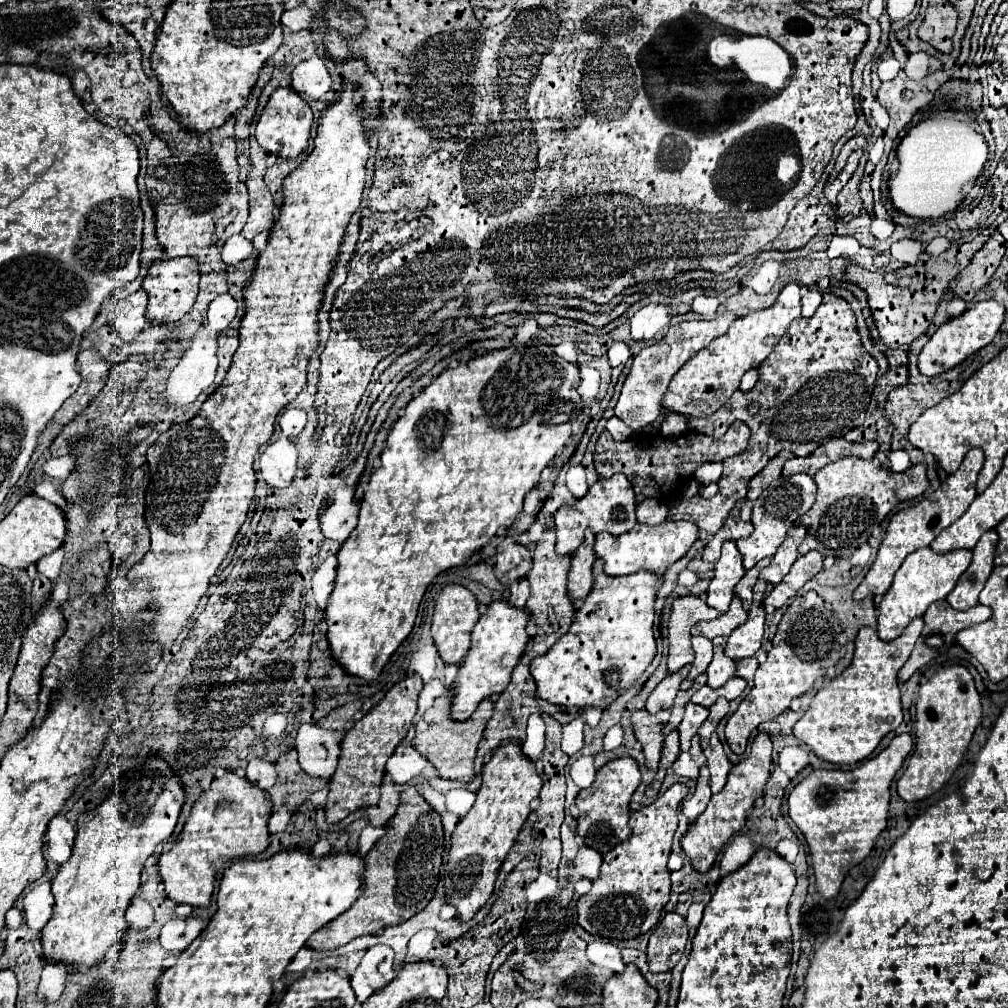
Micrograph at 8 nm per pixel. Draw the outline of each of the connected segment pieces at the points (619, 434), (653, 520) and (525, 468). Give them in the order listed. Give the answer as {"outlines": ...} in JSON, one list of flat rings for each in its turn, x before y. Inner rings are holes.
{"outlines":[[[612,416,612,418,608,420,606,430,612,434,614,440,624,440,624,438,632,436,632,428,626,426,626,424,624,424,620,418,616,418,616,416]],[[652,498,648,502,644,500,642,504,636,506,636,516,638,516,640,524,650,524,650,526,660,524,666,520,666,514,668,514,668,508,662,502,652,500]],[[512,344,510,348,494,350,494,352,488,352,484,356,478,356,466,364,460,364,454,370,452,368,444,370,438,378,432,380,430,386,426,386,420,392,420,396,416,396,408,402,404,416,398,418,398,422,392,426,392,430,388,434,386,446,382,450,380,468,372,474,372,478,368,482,366,496,362,500,360,514,358,514,358,526,352,530,352,534,340,546,340,550,336,554,336,558,338,558,336,588,330,594,328,606,324,610,326,624,328,624,326,638,330,644,332,656,338,660,338,664,348,674,360,676,364,680,376,680,380,676,380,672,384,670,386,662,390,660,390,656,396,652,396,648,412,632,414,620,418,614,418,606,422,602,426,588,432,584,432,580,440,572,452,568,452,566,464,564,476,550,482,548,482,540,494,538,498,534,502,536,502,532,512,526,518,512,522,512,524,496,538,484,540,472,550,464,550,460,558,454,558,450,562,450,566,440,572,436,572,420,580,414,580,402,582,402,582,398,578,394,578,384,580,384,578,366,566,362,564,358,558,358,550,350,550,346,546,346,546,344,532,344,532,346]]]}

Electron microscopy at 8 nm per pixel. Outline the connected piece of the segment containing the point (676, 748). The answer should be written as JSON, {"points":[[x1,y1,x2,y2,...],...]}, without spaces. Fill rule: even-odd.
{"points":[[672,730,666,738,664,738,664,750,662,750,662,758,660,758,660,768,668,770,672,766,672,762,678,758,680,754,680,742,678,742,678,730]]}

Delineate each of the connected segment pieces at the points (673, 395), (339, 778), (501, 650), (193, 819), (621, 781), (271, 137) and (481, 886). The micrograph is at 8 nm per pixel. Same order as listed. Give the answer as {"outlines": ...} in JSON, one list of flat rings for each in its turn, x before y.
{"outlines":[[[790,282,782,288,774,306,738,318,724,336,716,338,706,348,702,348,692,360,688,360,674,374,662,398,664,410,700,418,700,416,710,416,720,406,724,406,730,400,732,392,738,390,740,378,750,368,758,368,762,360,766,360,766,356,778,344,790,322,800,316,800,298,802,298,802,288,796,282]],[[418,674,408,676,406,680,394,684,384,696,384,700,378,706,374,706,366,716,362,716,358,722,354,722,354,726,344,734,342,754,338,760,338,768,330,778,328,802,324,806,328,824,336,824,344,820,350,812,362,806,374,806,378,802,386,760,392,756,394,748,402,742,402,738,408,734,414,722,420,690,422,690,422,678]],[[492,602,488,612,480,616,472,630,472,648,458,670,456,680,450,684,450,718,454,722,464,722,470,718,482,700,492,694,500,694,510,684,510,674,530,640,526,634,528,620,530,616,526,610,514,608,508,602]],[[234,772,214,778,212,786,194,802,178,842,174,842,168,852,160,854,158,866,162,882,166,884,166,896,176,904,190,904,194,908,210,906,216,872,236,858,256,856,268,848,270,814,272,802,256,784]],[[616,758,608,764,604,764,598,774,596,780,590,788,580,790,576,796,576,806,580,810,578,816,578,836,584,840,586,846,598,850,600,854,610,852,616,844,620,844,622,840,626,840,630,836,630,826,628,826,628,818,630,818,630,798,634,794,634,790,640,784,640,770,634,758]],[[276,88,270,94,270,100,256,124,256,140,270,154,276,154,280,158,296,158,308,146,310,128,312,128,312,110,308,102,302,100,292,88]],[[518,742,496,748,490,762,484,764,482,786,476,792,476,802,468,816,458,822,446,860,444,892,448,894,448,904,456,908,456,918,460,922,472,920,490,898,498,870,514,846,530,814,530,804,538,798,540,788,542,778,536,772,536,764,522,754]]]}

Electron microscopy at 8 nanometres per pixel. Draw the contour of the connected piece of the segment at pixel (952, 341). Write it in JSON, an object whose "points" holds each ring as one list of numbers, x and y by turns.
{"points":[[982,300,976,302,972,308,964,310,960,316,950,318,946,324,942,324,932,338,926,342,918,356,918,368,924,376,938,376,940,372,946,372,954,366,958,366,962,360,984,348,986,344,992,342,996,332,1000,330,1000,324,1004,320,1004,306,998,304,996,300]]}

